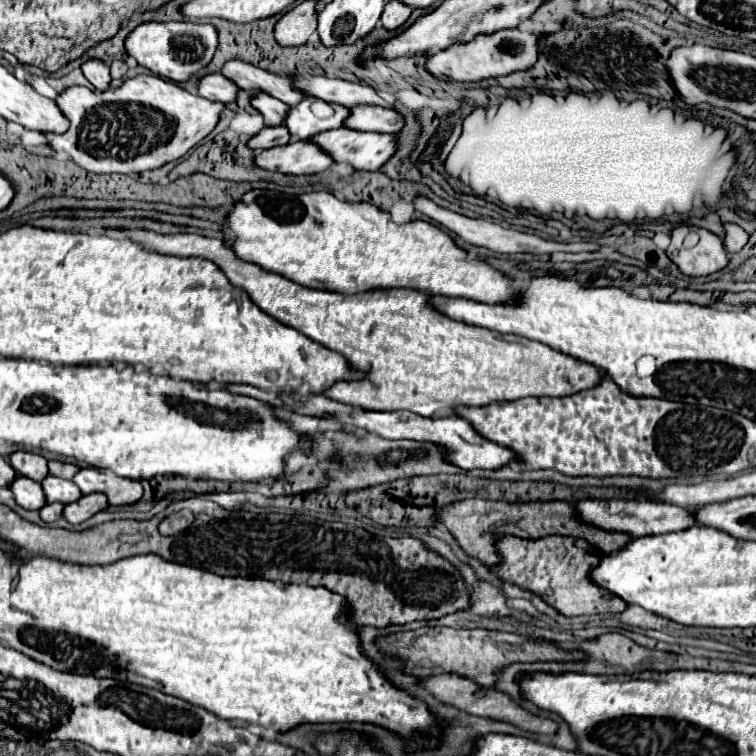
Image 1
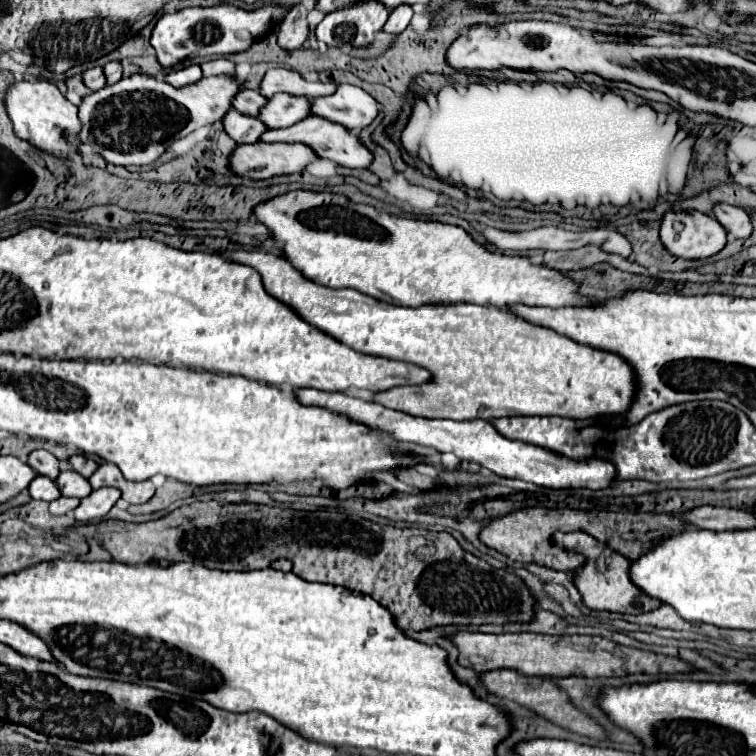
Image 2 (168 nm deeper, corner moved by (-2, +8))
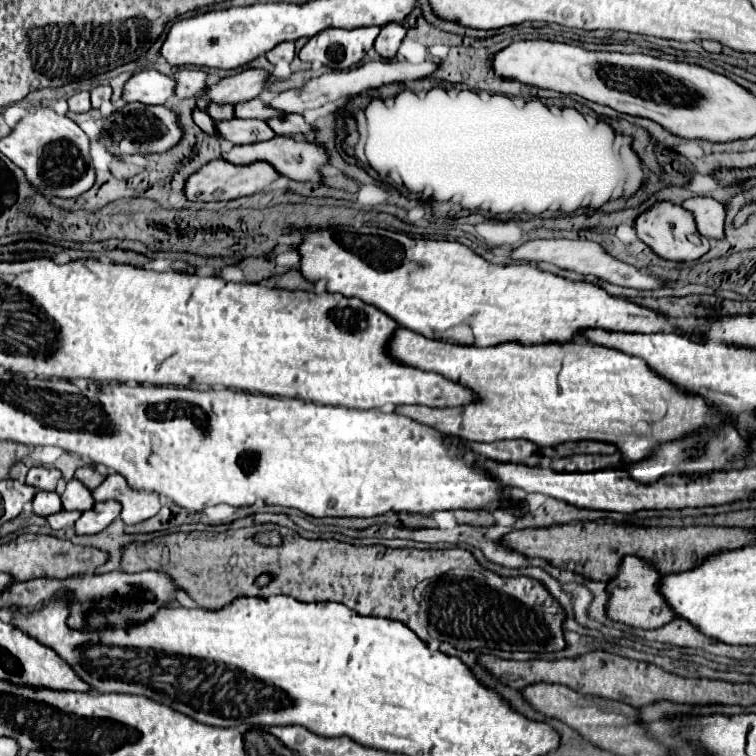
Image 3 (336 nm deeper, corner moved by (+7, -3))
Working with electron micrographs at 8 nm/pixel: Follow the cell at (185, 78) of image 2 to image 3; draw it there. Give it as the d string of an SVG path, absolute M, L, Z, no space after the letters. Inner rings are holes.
M143 70L125 84L123 98L127 102L165 104L167 98L171 98L173 94L175 94L173 78L169 78L157 70Z

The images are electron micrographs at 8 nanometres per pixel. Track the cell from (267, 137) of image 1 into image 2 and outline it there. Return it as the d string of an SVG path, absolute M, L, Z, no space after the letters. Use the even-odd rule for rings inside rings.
M230 109L224 115L224 131L236 141L236 143L254 143L260 139L260 133L264 133L264 125L256 117L248 117L242 113L236 113Z

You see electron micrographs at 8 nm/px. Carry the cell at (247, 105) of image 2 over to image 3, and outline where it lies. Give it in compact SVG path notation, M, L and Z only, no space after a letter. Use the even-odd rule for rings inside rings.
M211 104L211 106L207 108L207 114L209 114L215 122L219 122L219 120L231 120L231 118L235 118L233 110L235 110L235 108L233 108L231 104L225 104L225 106Z

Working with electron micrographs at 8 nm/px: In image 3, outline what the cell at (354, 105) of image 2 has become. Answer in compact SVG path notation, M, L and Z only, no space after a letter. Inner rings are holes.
M287 114L283 118L271 118L267 122L275 130L275 134L305 134L307 136L315 132L315 126L305 122L301 114Z

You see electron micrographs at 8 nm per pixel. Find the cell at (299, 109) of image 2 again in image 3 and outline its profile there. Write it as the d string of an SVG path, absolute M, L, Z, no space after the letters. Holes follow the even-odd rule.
M225 120L217 122L217 132L221 138L231 140L233 144L251 144L271 140L275 136L273 128L265 120Z

